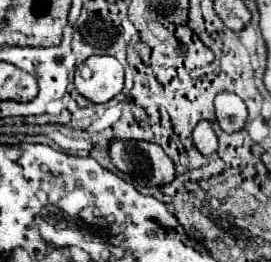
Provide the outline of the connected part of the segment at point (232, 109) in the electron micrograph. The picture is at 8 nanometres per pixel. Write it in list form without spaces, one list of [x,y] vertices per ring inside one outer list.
[[[219,93],[215,97],[217,123],[225,133],[237,133],[247,123],[247,107],[235,93]]]

